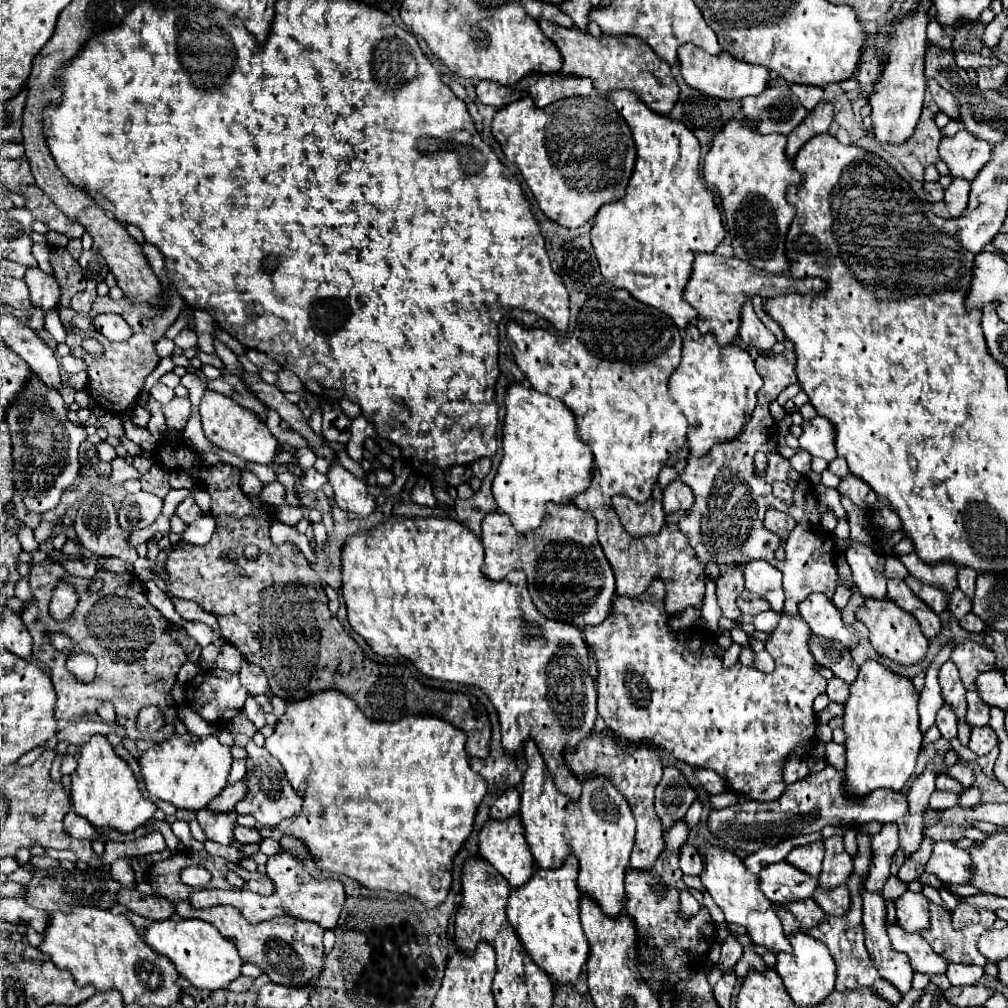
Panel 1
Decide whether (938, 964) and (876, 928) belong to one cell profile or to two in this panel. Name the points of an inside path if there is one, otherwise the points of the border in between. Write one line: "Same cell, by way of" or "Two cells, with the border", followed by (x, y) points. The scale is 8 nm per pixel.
Two cells, with the border (887, 924), (887, 935), (890, 937), (892, 946), (896, 950), (908, 955), (911, 967), (915, 971)

